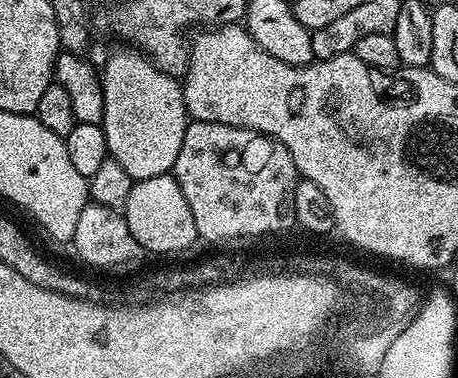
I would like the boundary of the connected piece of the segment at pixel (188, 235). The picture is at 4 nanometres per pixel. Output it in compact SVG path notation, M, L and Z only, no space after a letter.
M174 174L134 180L129 189L129 201L125 201L121 210L129 225L129 233L133 233L144 252L171 255L193 246L199 239L193 209L189 209L189 201L185 201L185 193L181 193L181 185L177 185Z

